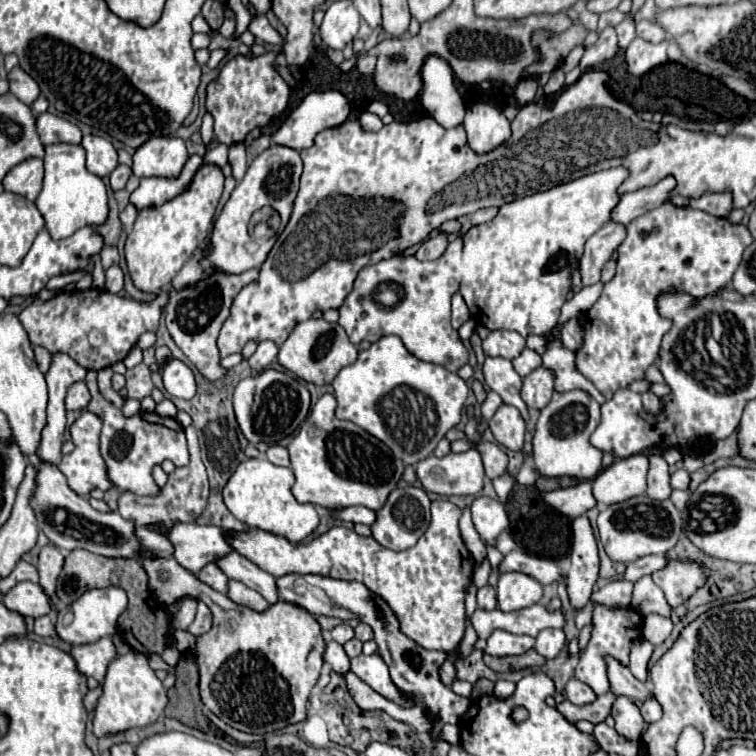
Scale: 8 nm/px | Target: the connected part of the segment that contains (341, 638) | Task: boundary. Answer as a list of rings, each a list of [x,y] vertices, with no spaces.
[[[341,623],[341,625],[337,625],[333,631],[331,631],[331,637],[337,641],[337,643],[347,643],[349,639],[353,639],[353,629],[351,629],[351,625],[349,623]]]

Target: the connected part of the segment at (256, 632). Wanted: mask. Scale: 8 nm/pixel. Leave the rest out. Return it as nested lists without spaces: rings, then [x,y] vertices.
[[[153,551],[141,553],[141,565],[149,575],[149,589],[161,605],[171,605],[179,599],[179,595],[193,595],[203,601],[213,613],[213,627],[205,635],[197,637],[195,645],[195,655],[201,673],[201,701],[211,713],[215,713],[219,719],[243,733],[257,735],[279,731],[291,723],[305,721],[307,699],[319,679],[319,671],[323,665],[323,633],[313,615],[285,601],[271,605],[263,613],[253,611],[245,605],[237,605],[227,595],[201,583],[197,575],[183,569],[175,559],[153,557]]]

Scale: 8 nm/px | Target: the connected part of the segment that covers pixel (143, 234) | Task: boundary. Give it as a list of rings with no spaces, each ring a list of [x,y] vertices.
[[[203,165],[191,185],[157,209],[139,211],[133,231],[127,237],[124,255],[127,259],[129,275],[137,289],[145,293],[157,293],[159,289],[169,287],[177,271],[189,261],[193,251],[207,239],[209,225],[213,221],[217,203],[223,193],[223,173],[217,165]]]

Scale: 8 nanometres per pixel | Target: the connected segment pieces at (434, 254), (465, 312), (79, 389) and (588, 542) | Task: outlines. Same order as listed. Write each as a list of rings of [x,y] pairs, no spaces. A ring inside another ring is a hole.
[[[433,233],[431,237],[427,237],[419,245],[415,257],[417,259],[437,259],[443,255],[445,249],[447,249],[447,235],[445,233]]]
[[[455,293],[455,295],[453,295],[453,321],[451,321],[451,325],[453,325],[455,329],[459,329],[469,317],[471,317],[471,315],[469,315],[469,309],[467,309],[461,293]]]
[[[79,381],[79,383],[69,387],[65,405],[67,405],[69,411],[81,411],[81,409],[85,409],[89,405],[89,399],[91,399],[91,393],[89,393],[87,385],[83,381]]]
[[[577,517],[573,521],[573,549],[571,549],[571,567],[565,575],[567,595],[573,609],[581,611],[593,593],[599,573],[599,555],[597,541],[587,517]]]

